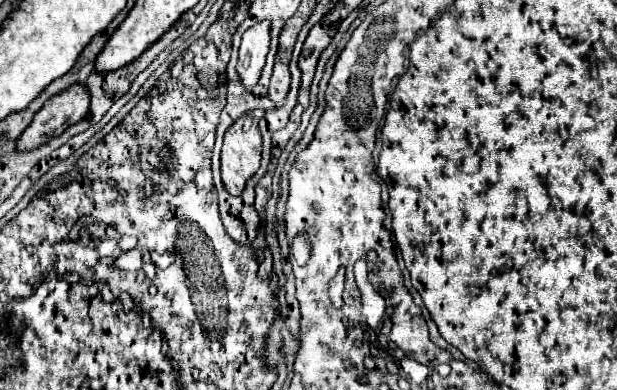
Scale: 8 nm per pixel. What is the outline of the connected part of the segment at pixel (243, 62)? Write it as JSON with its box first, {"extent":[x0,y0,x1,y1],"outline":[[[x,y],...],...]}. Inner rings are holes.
{"extent":[237,21,269,93],"outline":[[[261,21],[251,29],[247,29],[247,33],[241,37],[239,47],[237,73],[247,93],[253,91],[253,87],[261,77],[267,51],[269,51],[269,21]]]}

